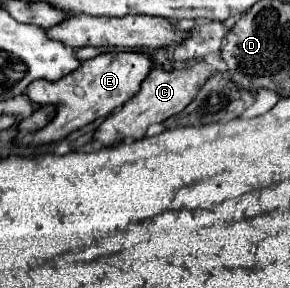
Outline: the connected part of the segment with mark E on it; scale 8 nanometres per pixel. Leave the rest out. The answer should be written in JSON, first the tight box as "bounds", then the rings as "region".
{"bounds":[16,50,154,146],"region":[[[128,50],[104,52],[94,58],[82,60],[74,72],[66,74],[64,78],[60,78],[56,82],[34,80],[26,88],[28,98],[36,104],[54,104],[58,108],[58,112],[56,112],[54,120],[48,126],[44,126],[40,132],[26,134],[24,138],[18,136],[16,142],[24,144],[24,146],[40,146],[40,144],[58,142],[58,140],[64,140],[74,130],[84,128],[86,124],[90,124],[98,118],[106,118],[118,106],[122,106],[128,98],[138,94],[144,78],[150,74],[152,68],[154,68],[154,62],[144,52],[128,52]]]}

